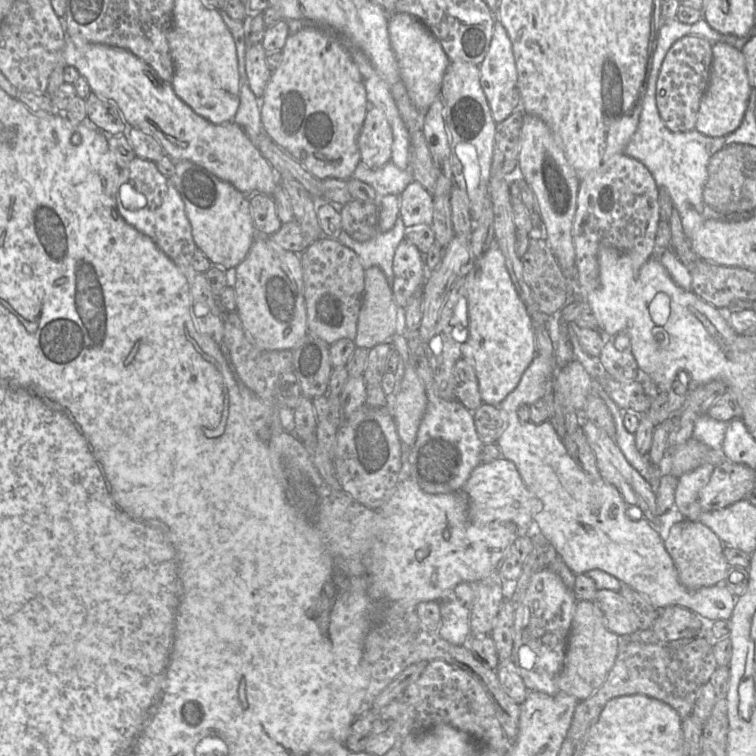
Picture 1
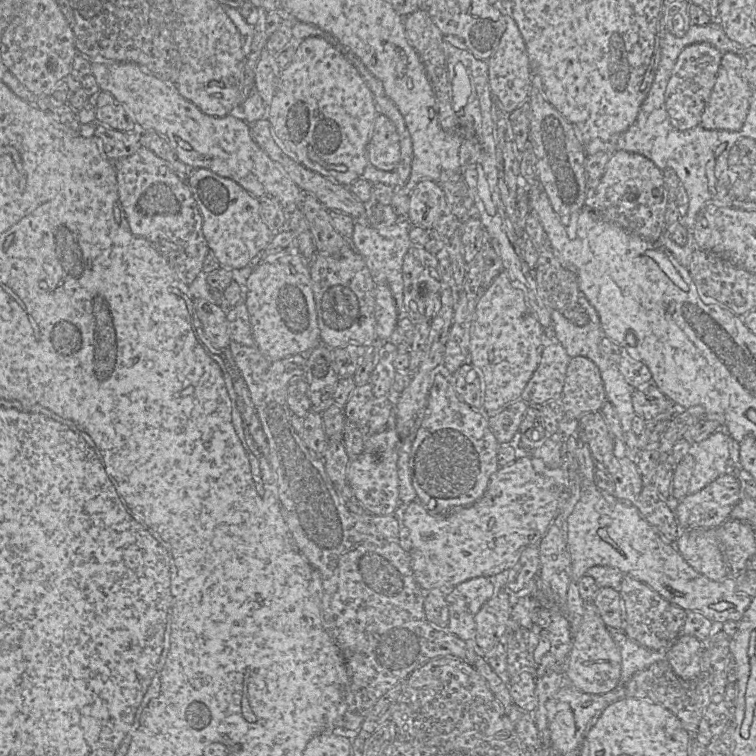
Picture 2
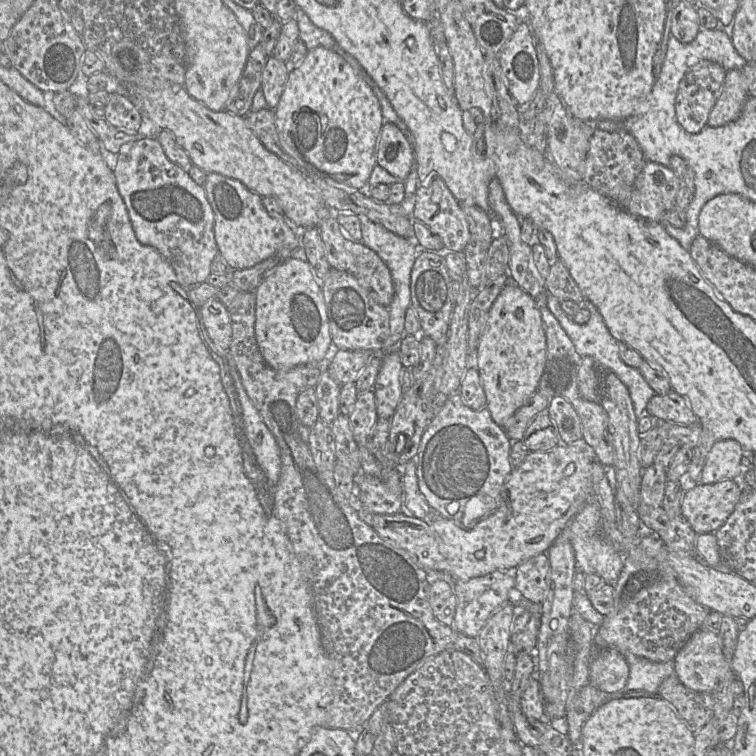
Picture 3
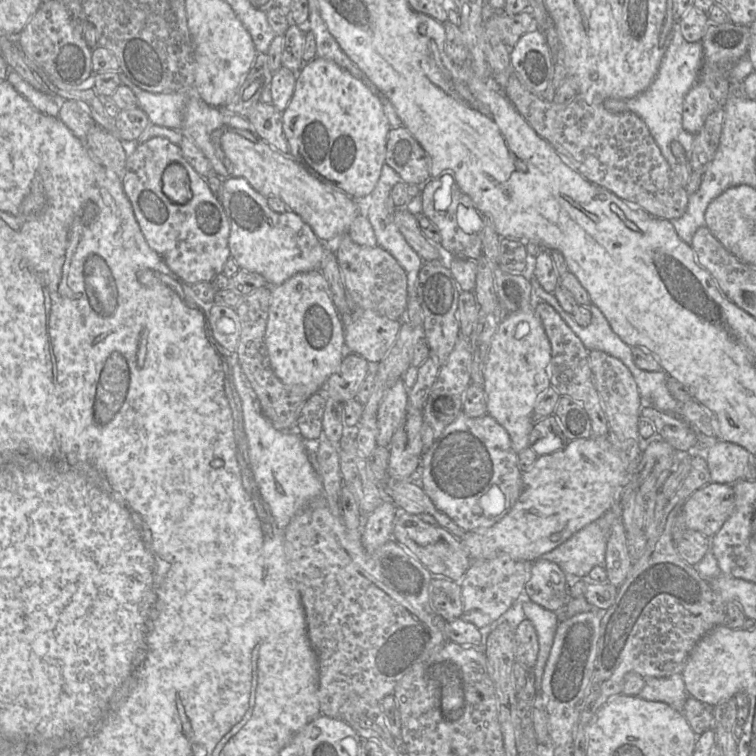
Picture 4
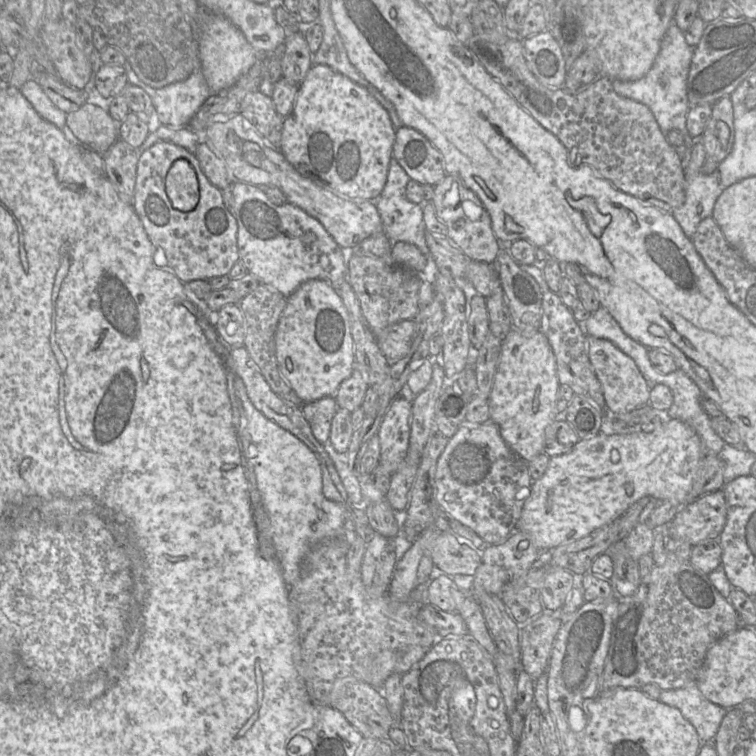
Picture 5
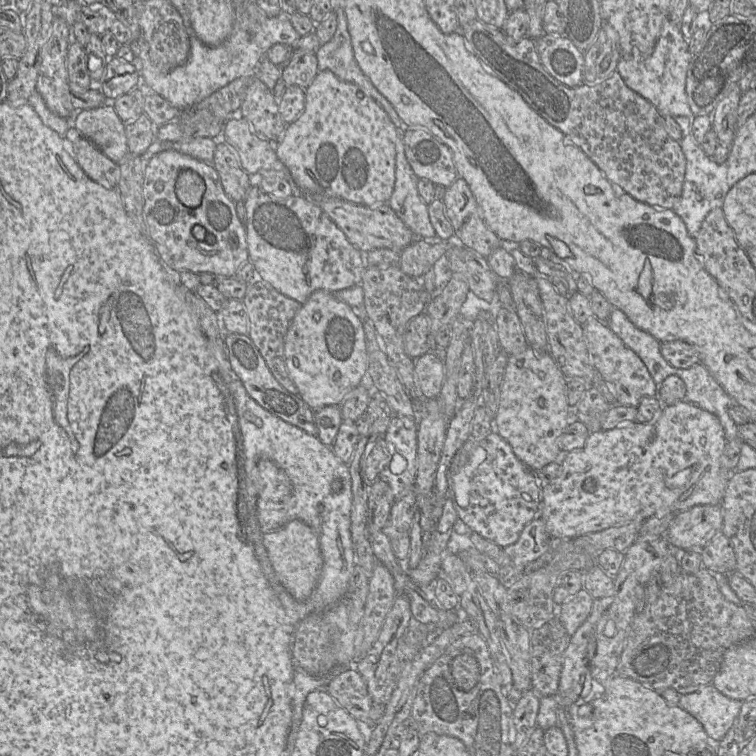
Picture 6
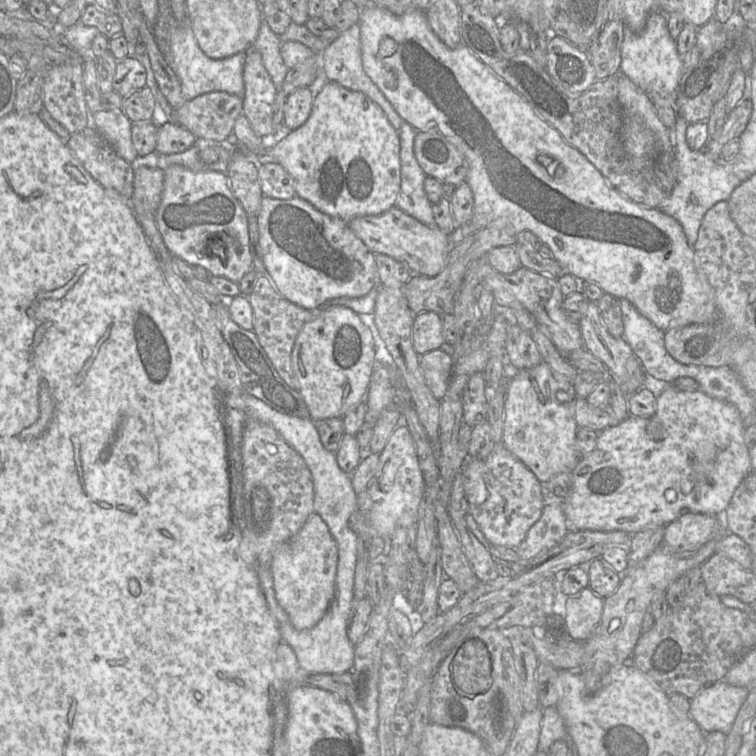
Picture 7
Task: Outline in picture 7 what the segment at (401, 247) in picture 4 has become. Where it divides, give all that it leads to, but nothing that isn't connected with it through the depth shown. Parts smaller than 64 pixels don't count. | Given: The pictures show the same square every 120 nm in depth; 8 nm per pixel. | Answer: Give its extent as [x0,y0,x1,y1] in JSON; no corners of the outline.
[395,122,436,226]

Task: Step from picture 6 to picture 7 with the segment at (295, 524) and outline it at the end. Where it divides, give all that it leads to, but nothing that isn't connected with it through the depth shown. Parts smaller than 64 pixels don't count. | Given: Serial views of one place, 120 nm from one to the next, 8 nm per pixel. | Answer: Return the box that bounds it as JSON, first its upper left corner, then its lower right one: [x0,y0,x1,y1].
[271,513,338,630]

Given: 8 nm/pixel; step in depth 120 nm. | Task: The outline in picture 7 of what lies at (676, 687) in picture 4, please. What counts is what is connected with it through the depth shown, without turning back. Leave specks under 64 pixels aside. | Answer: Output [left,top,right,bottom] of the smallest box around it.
[690,681,749,735]

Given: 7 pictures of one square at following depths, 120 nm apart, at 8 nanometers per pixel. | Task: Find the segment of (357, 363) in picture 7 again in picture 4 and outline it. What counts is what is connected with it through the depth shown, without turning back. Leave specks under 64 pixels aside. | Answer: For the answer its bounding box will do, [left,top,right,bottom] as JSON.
[264,270,349,391]

